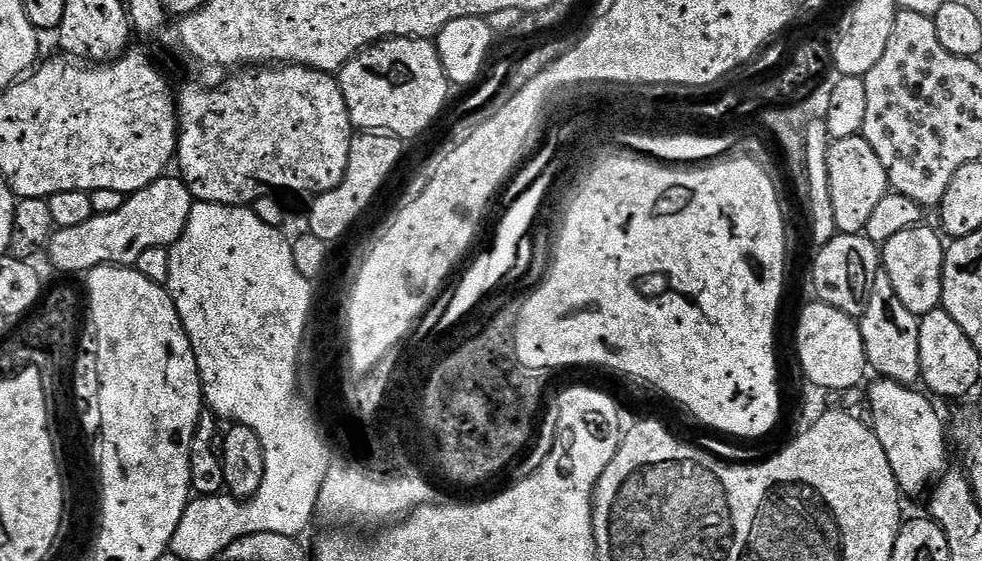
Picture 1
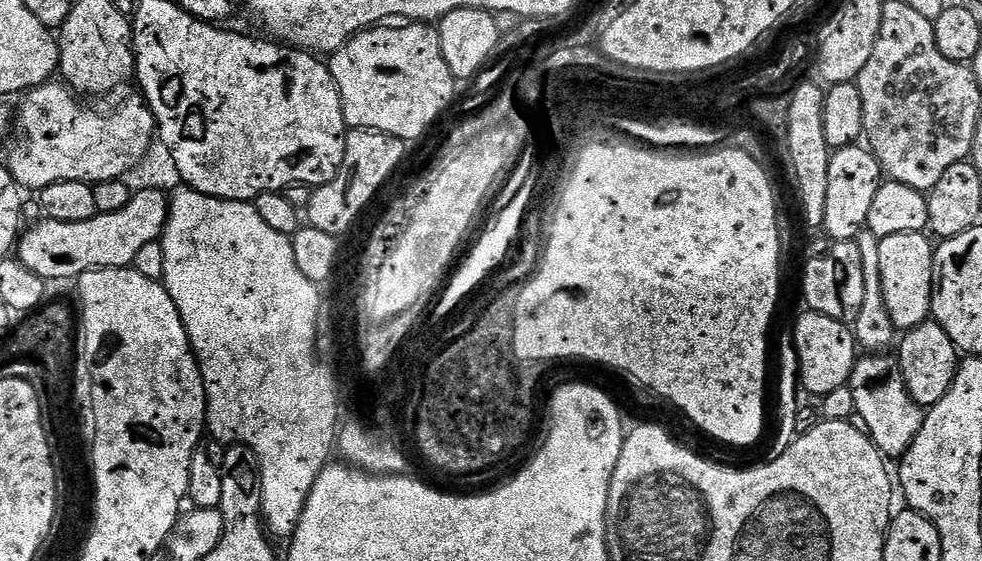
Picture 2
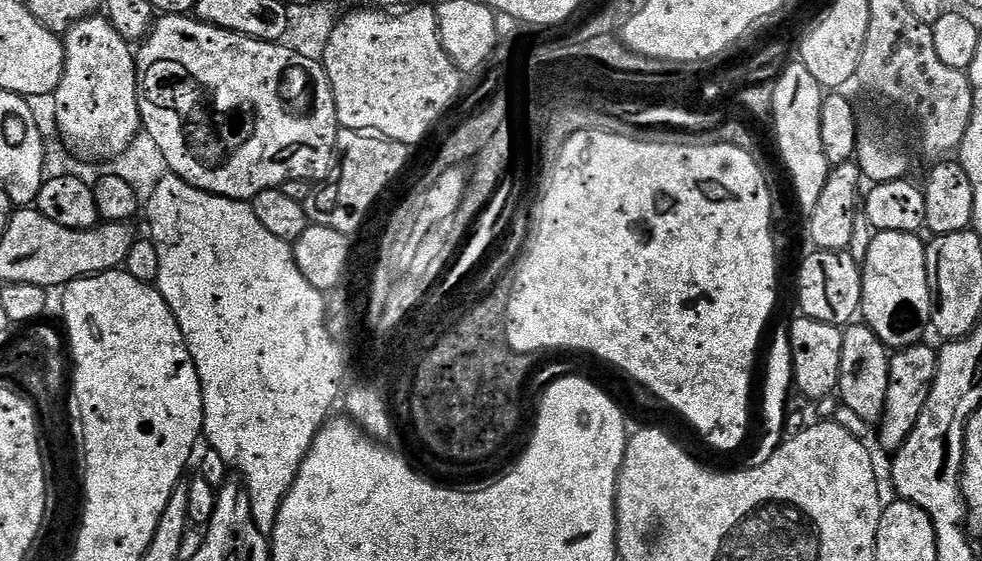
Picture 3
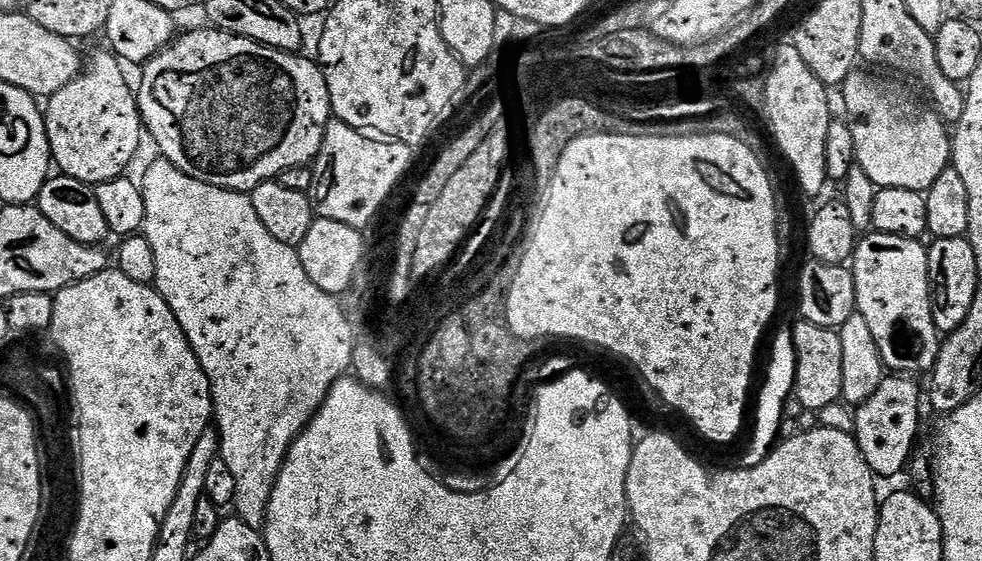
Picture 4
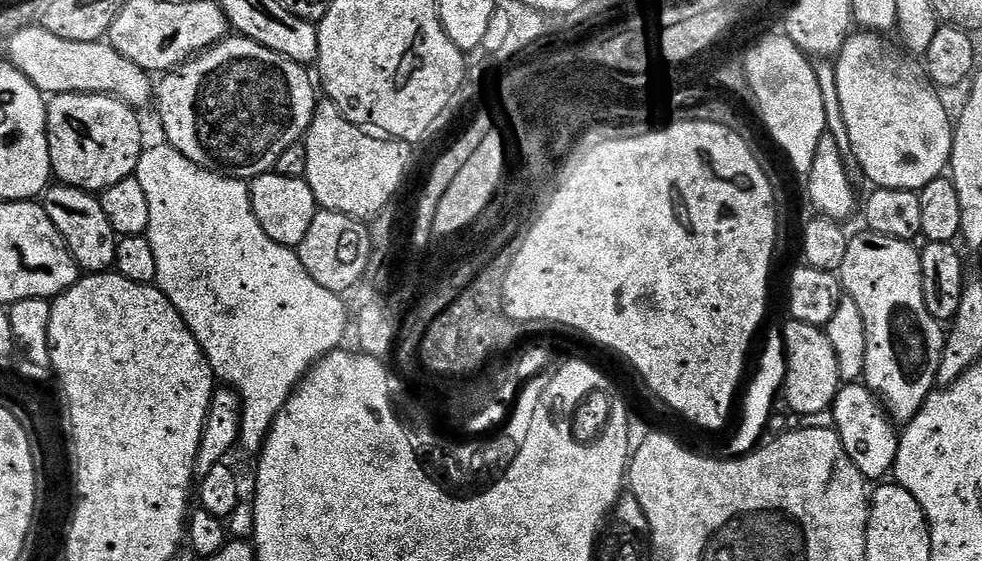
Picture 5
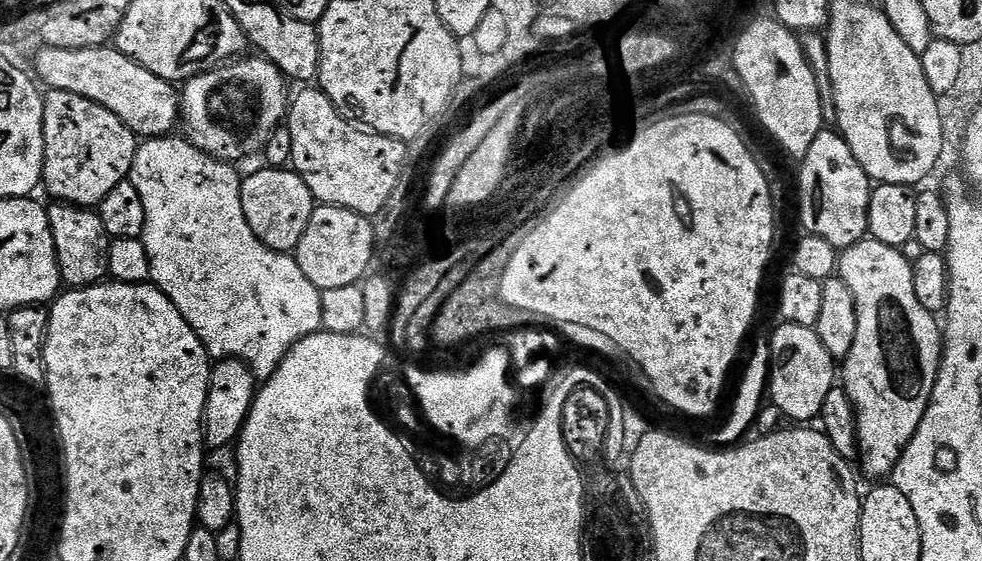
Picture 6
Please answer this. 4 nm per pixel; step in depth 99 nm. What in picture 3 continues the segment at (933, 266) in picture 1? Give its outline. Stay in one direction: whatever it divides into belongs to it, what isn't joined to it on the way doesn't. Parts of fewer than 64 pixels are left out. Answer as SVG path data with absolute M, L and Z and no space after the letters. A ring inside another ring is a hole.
M876 232L862 263L859 315L889 350L921 343L924 324L926 328L934 307L924 257L926 244L920 238L915 232Z

